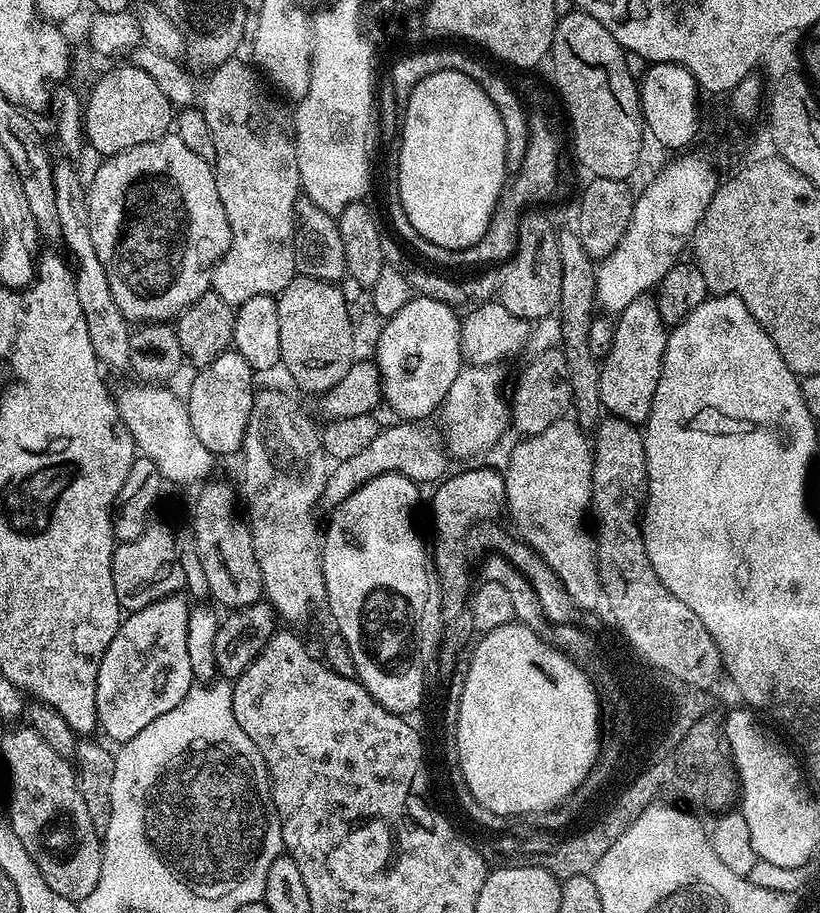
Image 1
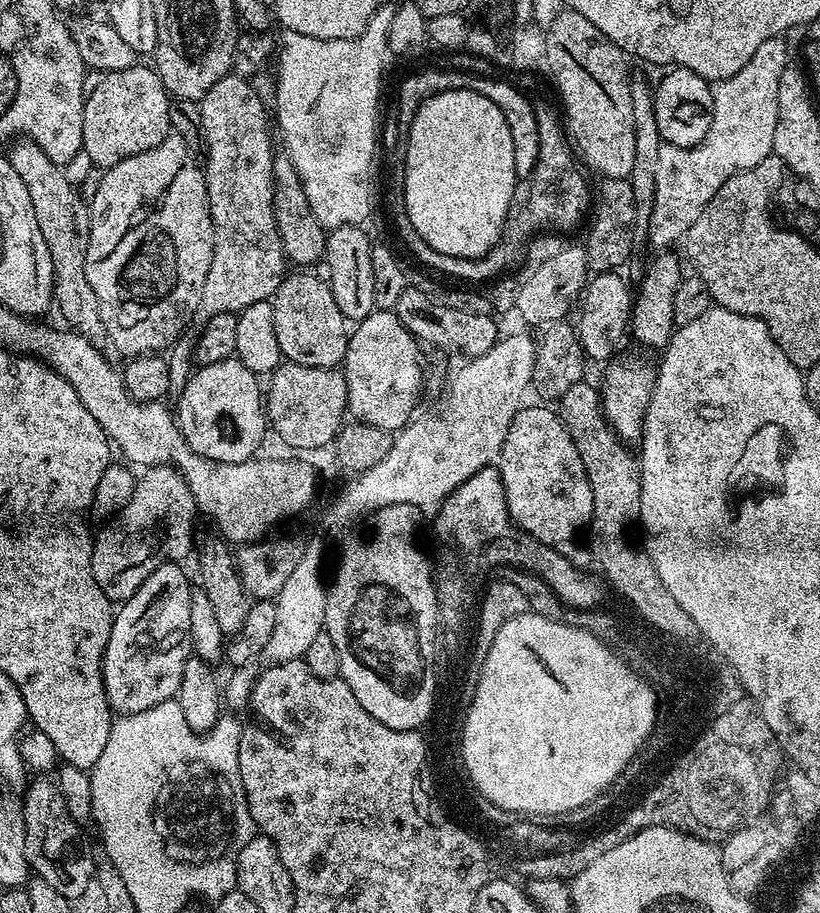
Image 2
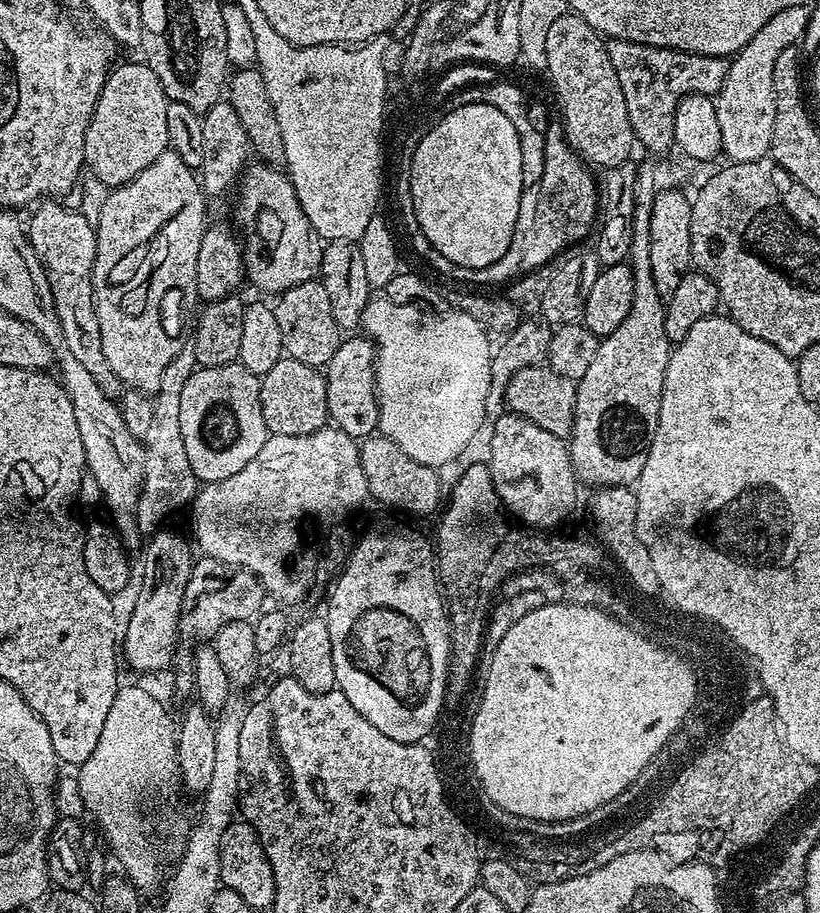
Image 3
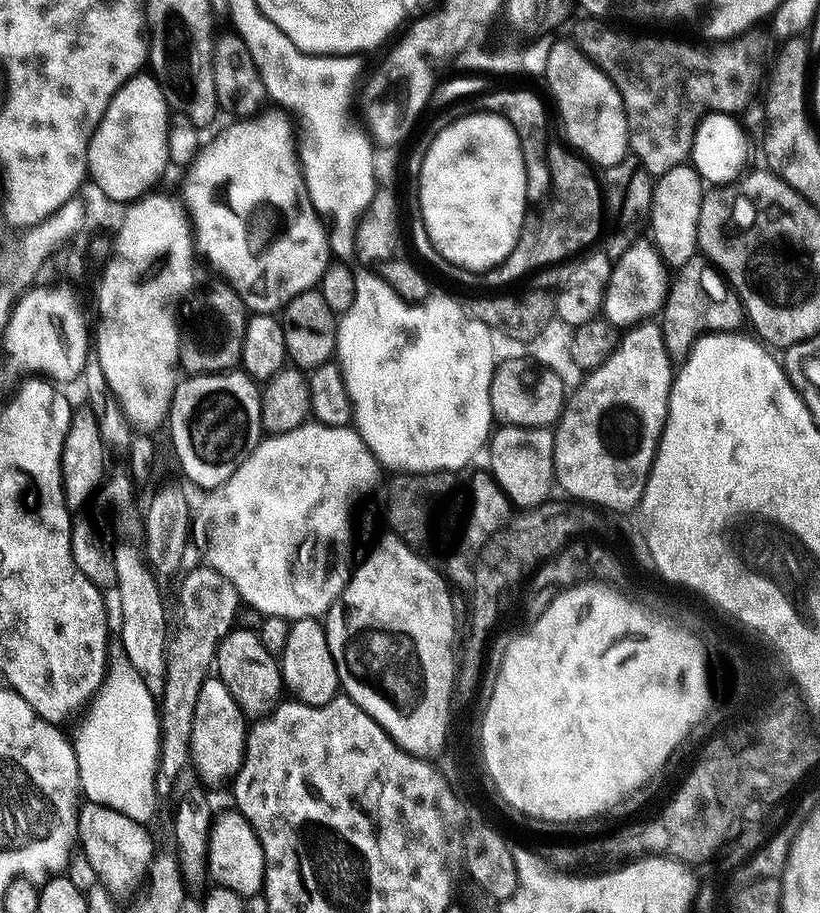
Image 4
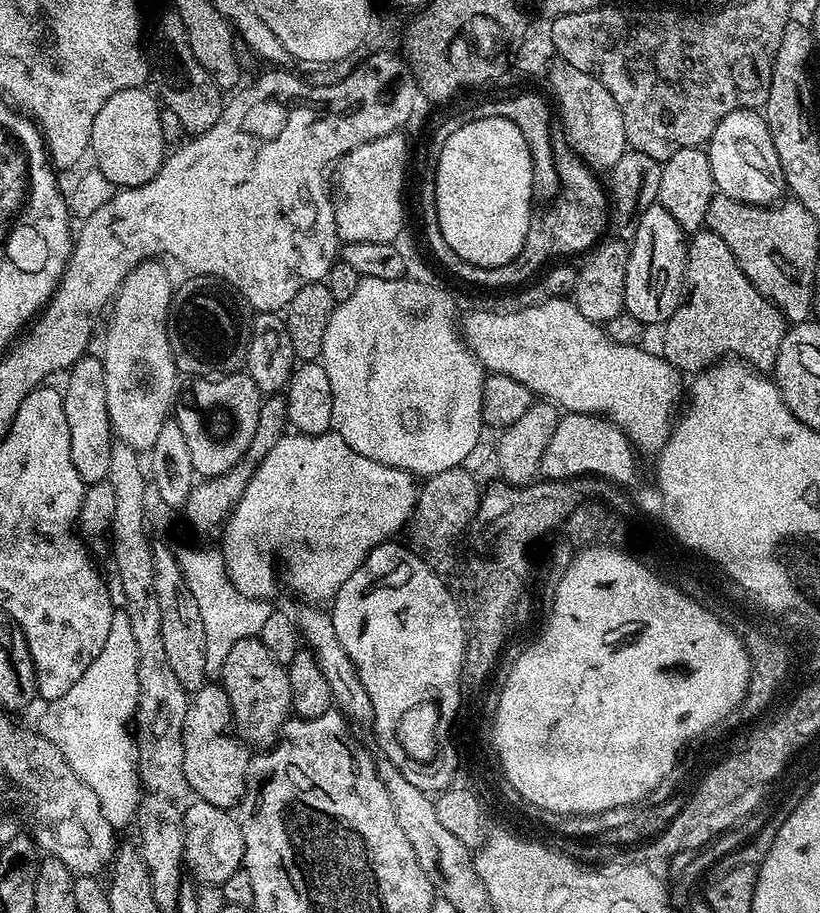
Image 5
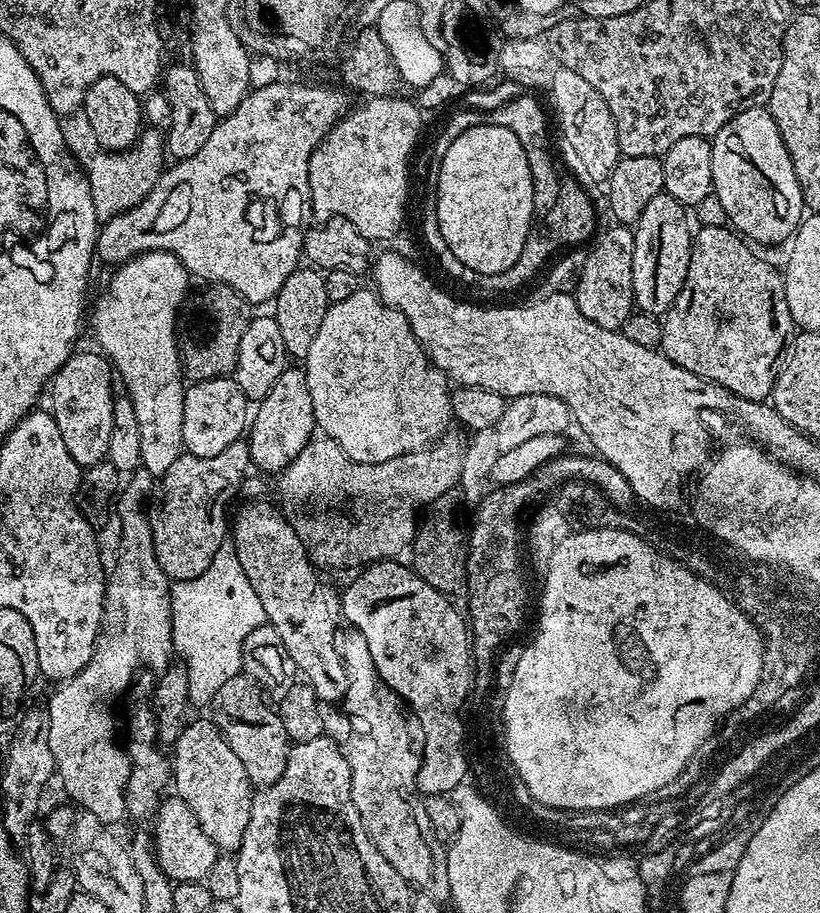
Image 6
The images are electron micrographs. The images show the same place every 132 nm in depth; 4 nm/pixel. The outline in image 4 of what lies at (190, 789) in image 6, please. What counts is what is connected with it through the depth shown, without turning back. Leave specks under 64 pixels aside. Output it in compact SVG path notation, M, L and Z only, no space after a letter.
M208 678L198 691L189 736L189 754L201 785L216 788L219 784L228 784L236 776L244 761L245 735L244 711L219 678Z

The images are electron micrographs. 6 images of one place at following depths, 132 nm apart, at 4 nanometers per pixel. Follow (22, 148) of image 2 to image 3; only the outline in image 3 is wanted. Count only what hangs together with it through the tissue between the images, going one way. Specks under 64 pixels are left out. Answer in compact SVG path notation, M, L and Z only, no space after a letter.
M44 202L36 210L26 220L26 235L48 275L53 306L60 323L59 335L64 336L63 347L82 362L83 369L94 378L107 397L119 397L122 385L114 370L110 370L106 356L102 354L102 334L96 317L96 303L92 297L92 271L96 257L96 230L93 221L88 221L83 211L66 209L60 202Z

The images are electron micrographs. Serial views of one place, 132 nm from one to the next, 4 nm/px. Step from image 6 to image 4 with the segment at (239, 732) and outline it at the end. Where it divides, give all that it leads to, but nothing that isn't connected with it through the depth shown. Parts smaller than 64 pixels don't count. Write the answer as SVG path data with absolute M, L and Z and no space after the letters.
M240 626L233 627L232 631L228 633L227 636L223 636L220 640L220 645L216 648L216 659L214 661L214 672L215 675L221 680L224 685L230 690L230 694L234 699L238 702L238 706L244 711L245 717L248 718L261 718L266 717L278 704L280 704L282 700L282 695L280 692L283 693L285 691L284 687L284 678L280 675L280 662L279 659L273 653L268 652L266 650L266 646L262 646L262 642L260 641L260 633L259 631L253 630L252 632L248 628L240 628Z

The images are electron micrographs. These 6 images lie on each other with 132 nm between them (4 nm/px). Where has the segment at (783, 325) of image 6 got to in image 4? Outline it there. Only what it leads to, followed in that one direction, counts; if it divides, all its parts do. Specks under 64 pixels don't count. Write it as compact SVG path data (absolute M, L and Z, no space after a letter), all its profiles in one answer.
M699 254L675 273L662 309L663 316L664 320L659 321L660 333L664 335L669 356L676 362L683 362L688 357L692 345L701 336L714 332L735 333L739 329L736 327L746 320L744 306L731 284Z

